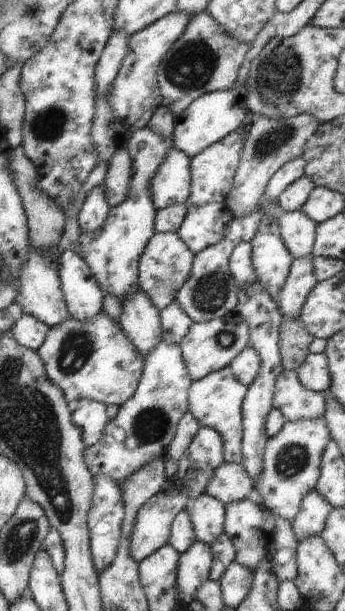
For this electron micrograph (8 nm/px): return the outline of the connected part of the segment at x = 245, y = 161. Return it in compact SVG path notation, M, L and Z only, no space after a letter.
M249 113L247 121L251 123L249 135L243 142L243 149L233 177L233 189L229 191L224 203L231 211L233 218L241 219L249 213L258 211L259 201L264 195L269 180L285 163L303 155L304 147L309 138L320 127L321 121L309 114L301 114L287 119L267 119L261 115Z

